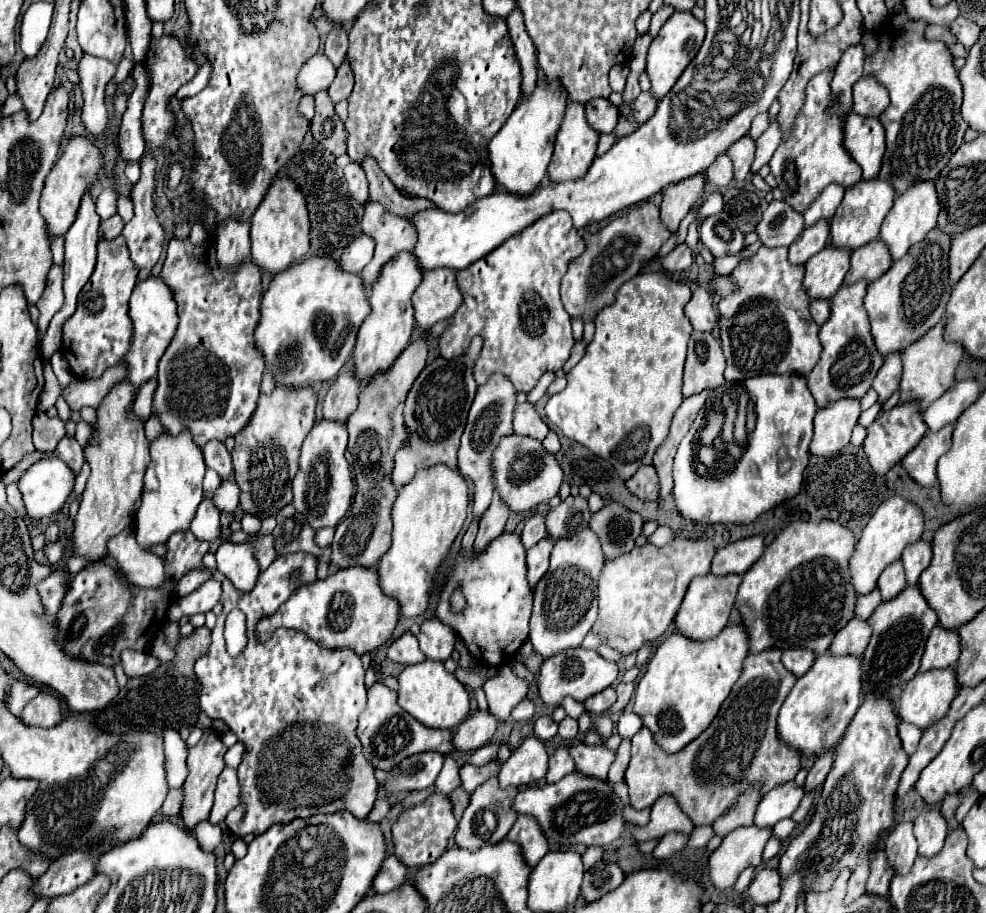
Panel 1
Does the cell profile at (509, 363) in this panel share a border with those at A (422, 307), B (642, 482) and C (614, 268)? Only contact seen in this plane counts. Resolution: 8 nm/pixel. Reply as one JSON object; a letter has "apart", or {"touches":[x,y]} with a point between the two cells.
{"A":{"touches":[460,293]},"B":"apart","C":{"touches":[565,273]}}

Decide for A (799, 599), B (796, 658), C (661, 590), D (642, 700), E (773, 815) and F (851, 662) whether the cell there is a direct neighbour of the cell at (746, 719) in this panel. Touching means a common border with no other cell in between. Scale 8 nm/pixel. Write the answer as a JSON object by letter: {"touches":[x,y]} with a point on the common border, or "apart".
{"A":{"touches":[766,649]},"B":{"touches":[786,667]},"C":"apart","D":{"touches":[706,728]},"E":{"touches":[777,785]},"F":{"touches":[776,722]}}

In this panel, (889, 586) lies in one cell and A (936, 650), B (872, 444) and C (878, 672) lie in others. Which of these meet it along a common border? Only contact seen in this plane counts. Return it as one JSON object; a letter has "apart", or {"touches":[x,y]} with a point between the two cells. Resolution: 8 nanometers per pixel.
{"A":"apart","B":"apart","C":{"touches":[896,594]}}

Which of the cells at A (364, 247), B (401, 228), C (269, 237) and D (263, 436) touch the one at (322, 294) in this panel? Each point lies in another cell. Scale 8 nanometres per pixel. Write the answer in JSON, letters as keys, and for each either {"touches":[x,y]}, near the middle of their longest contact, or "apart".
{"A":{"touches":[345,269]},"B":{"touches":[363,282]},"C":{"touches":[290,265]},"D":{"touches":[294,386]}}

